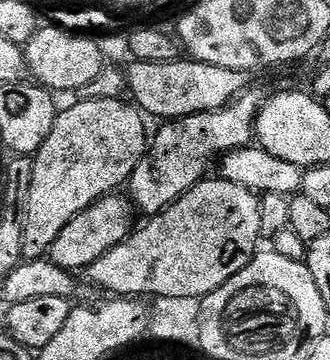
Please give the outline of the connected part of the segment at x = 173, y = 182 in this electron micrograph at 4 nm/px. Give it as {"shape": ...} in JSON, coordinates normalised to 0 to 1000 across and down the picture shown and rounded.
{"shape":[[[755,244],[718,267],[685,300],[648,311],[612,311],[588,322],[564,322],[509,333],[458,386],[436,422],[436,439],[406,467],[382,528],[406,564],[409,581],[436,600],[488,594],[576,522],[621,503],[630,469],[648,453],[694,428],[755,403],[776,367],[776,325],[788,317],[794,269],[773,244]]]}

